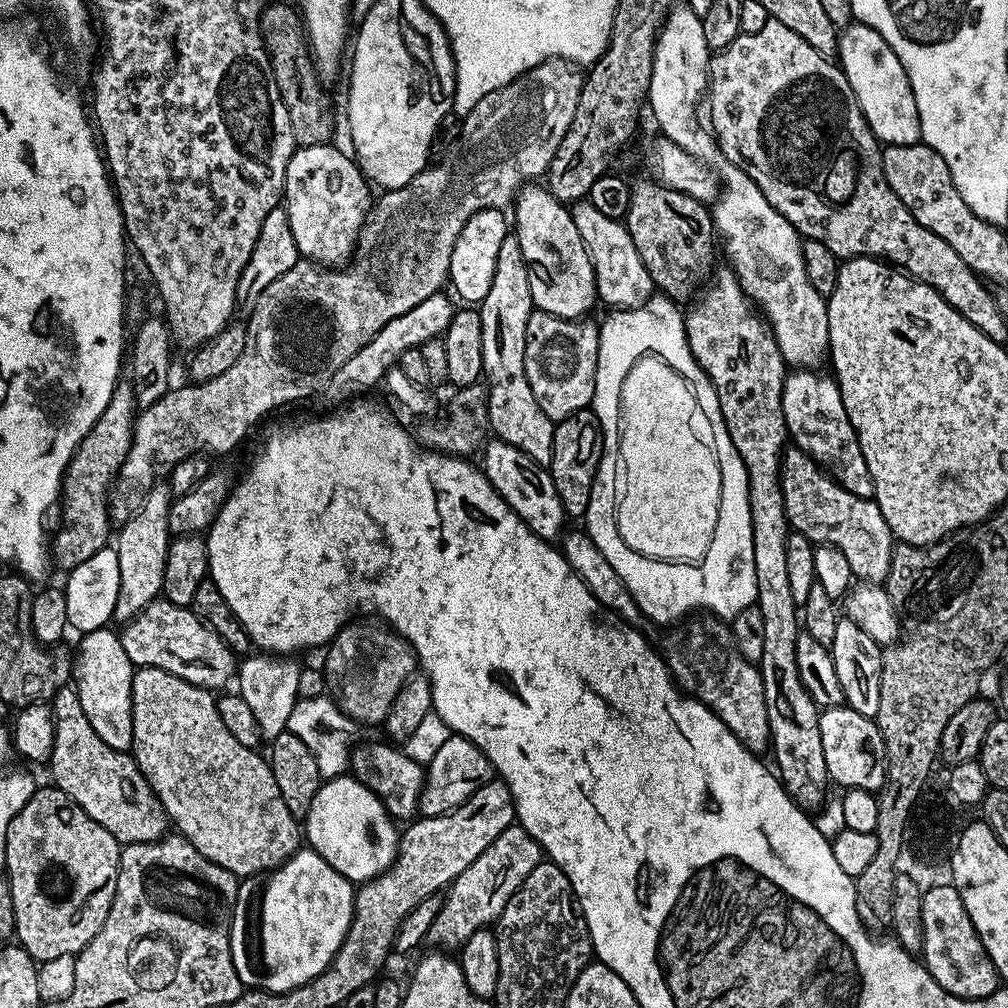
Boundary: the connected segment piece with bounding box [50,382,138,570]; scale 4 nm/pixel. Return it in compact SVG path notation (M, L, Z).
M128 382L117 383L112 391L106 410L90 426L86 438L74 450L64 471L64 483L60 486L62 505L64 504L64 525L50 540L50 556L63 570L82 566L90 554L98 554L110 540L110 517L108 497L110 489L120 471L122 462L132 445L132 426L138 415L138 405L133 385Z

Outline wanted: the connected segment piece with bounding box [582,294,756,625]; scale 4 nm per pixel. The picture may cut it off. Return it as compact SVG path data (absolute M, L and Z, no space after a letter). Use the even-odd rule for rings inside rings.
M656 294L642 306L609 311L609 316L604 321L599 321L598 366L594 370L594 398L590 407L600 423L604 449L594 474L594 486L590 486L590 502L586 505L586 514L582 518L583 531L587 532L594 546L598 546L602 558L610 562L614 574L622 578L641 615L656 624L673 623L672 625L683 621L684 612L691 608L704 608L700 610L718 618L731 618L756 603L754 522L750 512L750 478L746 474L746 462L742 462L742 454L738 454L738 450L734 450L734 442L730 442L730 434L718 406L716 387L694 358L684 325L685 313L682 308L680 312L680 308L677 301ZM647 352L661 356L664 359L661 361L667 367L682 374L682 378L691 386L702 414L710 418L710 430L714 430L714 450L720 475L720 505L714 538L699 563L655 560L652 556L638 554L638 550L626 546L616 525L618 465L622 447L620 402L625 395L624 383L627 382L632 367Z

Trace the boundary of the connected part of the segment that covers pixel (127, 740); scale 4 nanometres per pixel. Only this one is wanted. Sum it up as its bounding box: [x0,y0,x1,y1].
[72,626,134,752]

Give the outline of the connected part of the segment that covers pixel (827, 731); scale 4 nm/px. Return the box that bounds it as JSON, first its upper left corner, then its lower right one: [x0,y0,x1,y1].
[820,706,888,793]

